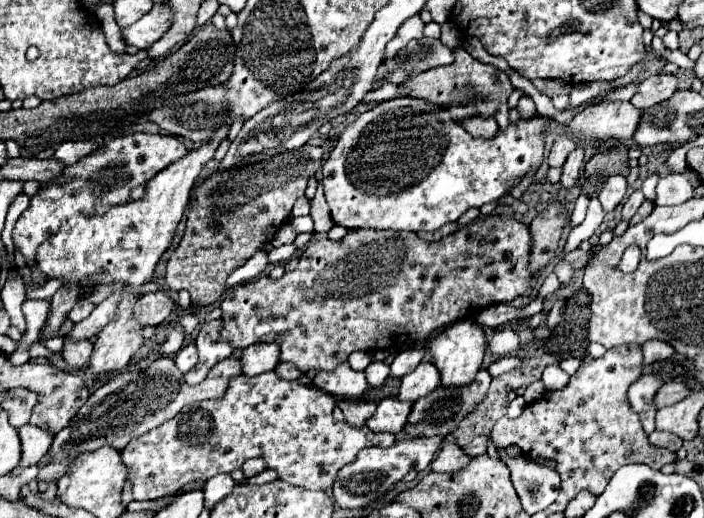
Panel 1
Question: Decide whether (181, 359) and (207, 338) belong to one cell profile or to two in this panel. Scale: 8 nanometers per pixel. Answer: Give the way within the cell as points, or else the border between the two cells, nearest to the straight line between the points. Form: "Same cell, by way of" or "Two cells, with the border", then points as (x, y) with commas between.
Two cells, with the border (184, 375), (190, 370), (192, 370), (192, 368), (196, 366), (199, 360), (199, 354), (196, 345), (193, 341)

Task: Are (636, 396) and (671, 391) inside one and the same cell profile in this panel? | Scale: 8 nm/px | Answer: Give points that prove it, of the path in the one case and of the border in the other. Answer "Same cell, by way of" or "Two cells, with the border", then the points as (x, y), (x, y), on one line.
Two cells, with the border (657, 409), (654, 406), (653, 399), (654, 396), (657, 394), (657, 391), (662, 387), (662, 384), (664, 382)

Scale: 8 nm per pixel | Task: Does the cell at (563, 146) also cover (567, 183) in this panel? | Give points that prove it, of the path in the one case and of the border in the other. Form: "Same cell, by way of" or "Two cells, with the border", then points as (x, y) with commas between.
Two cells, with the border (561, 169), (564, 167), (566, 160), (569, 158), (569, 155), (573, 153), (573, 151), (577, 148), (578, 143)

